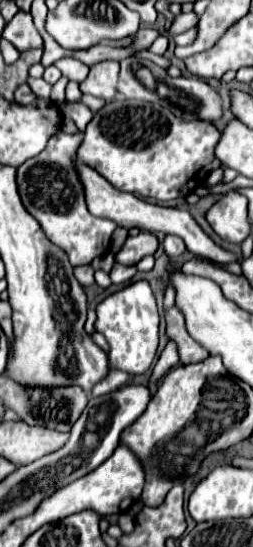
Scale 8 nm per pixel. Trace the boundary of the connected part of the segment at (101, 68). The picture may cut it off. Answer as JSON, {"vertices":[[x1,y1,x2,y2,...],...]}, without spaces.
{"vertices":[[103,60,97,62,89,68,89,76,81,82,81,92,105,98,107,102,117,96,115,90,115,78,117,78,119,62,113,60]]}

